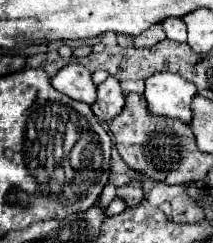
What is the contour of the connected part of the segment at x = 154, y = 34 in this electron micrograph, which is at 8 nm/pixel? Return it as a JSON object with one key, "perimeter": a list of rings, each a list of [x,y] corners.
{"perimeter":[[[161,24],[149,26],[147,30],[143,30],[143,34],[139,36],[117,36],[119,46],[137,46],[137,48],[149,48],[153,44],[157,44],[161,38],[165,38],[165,32],[161,28]]]}

